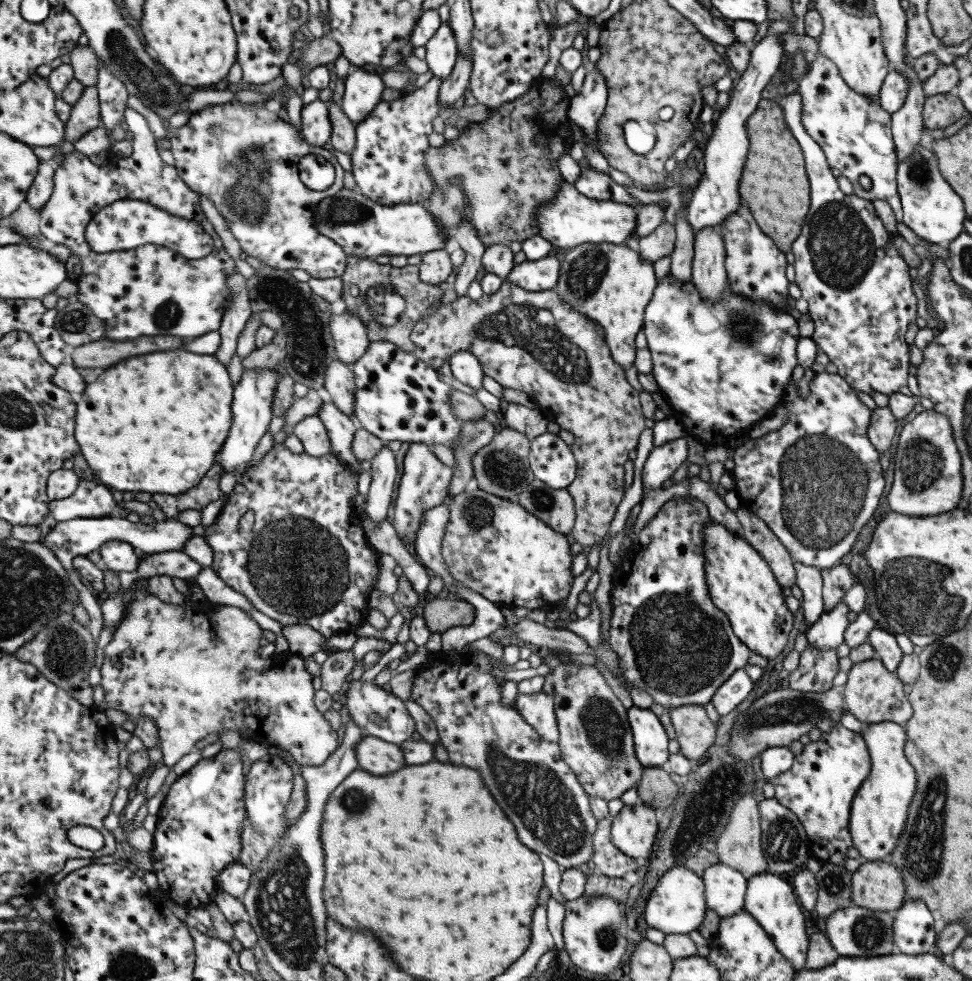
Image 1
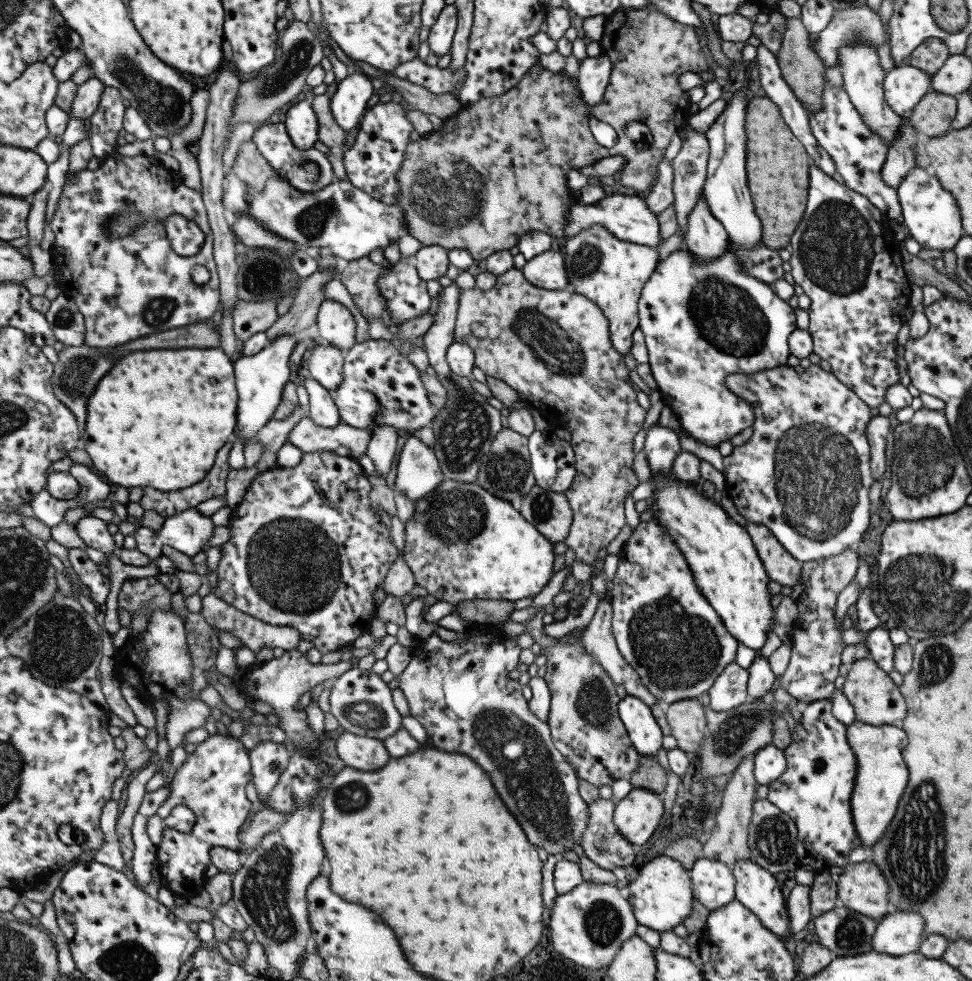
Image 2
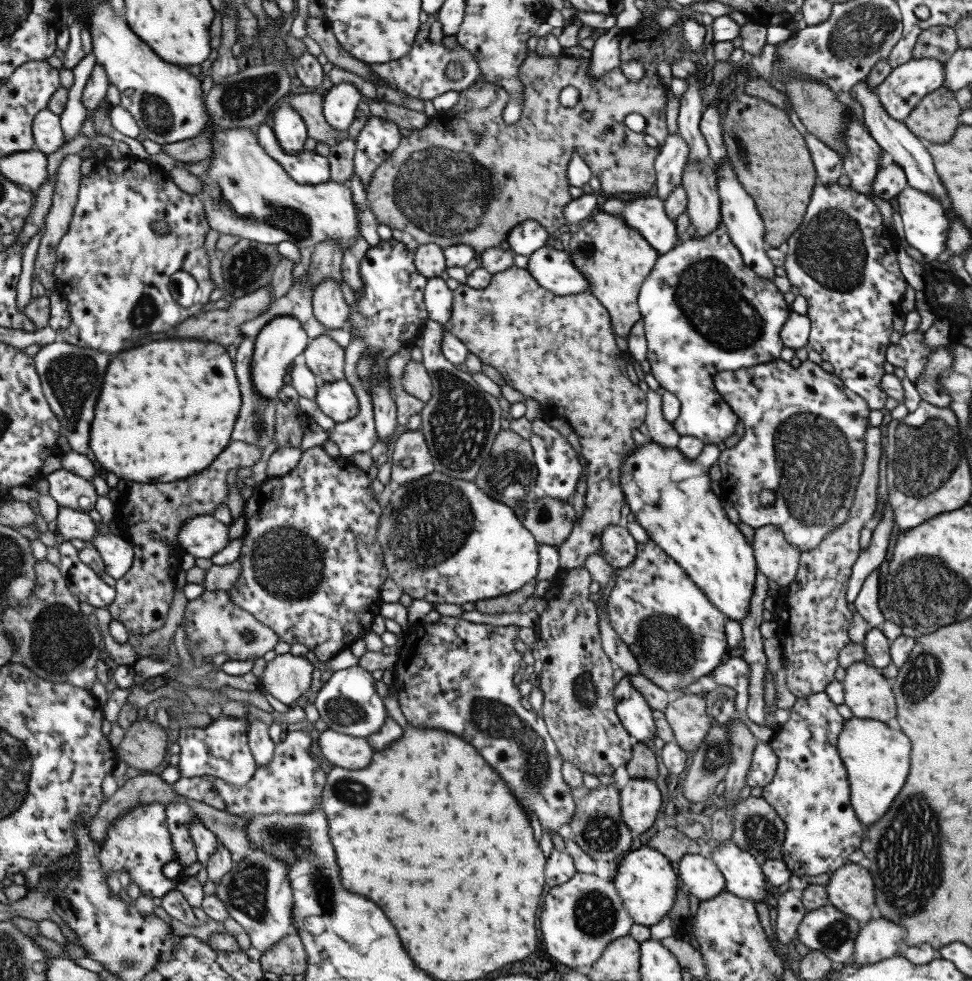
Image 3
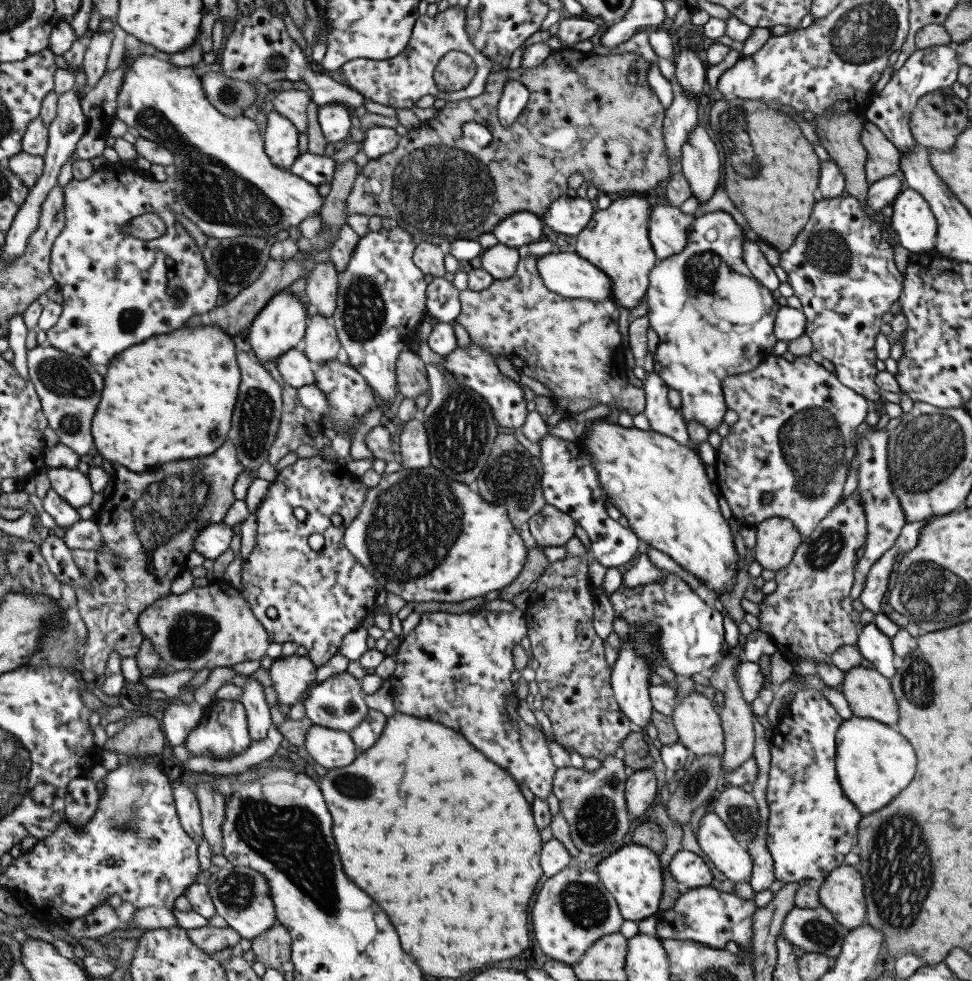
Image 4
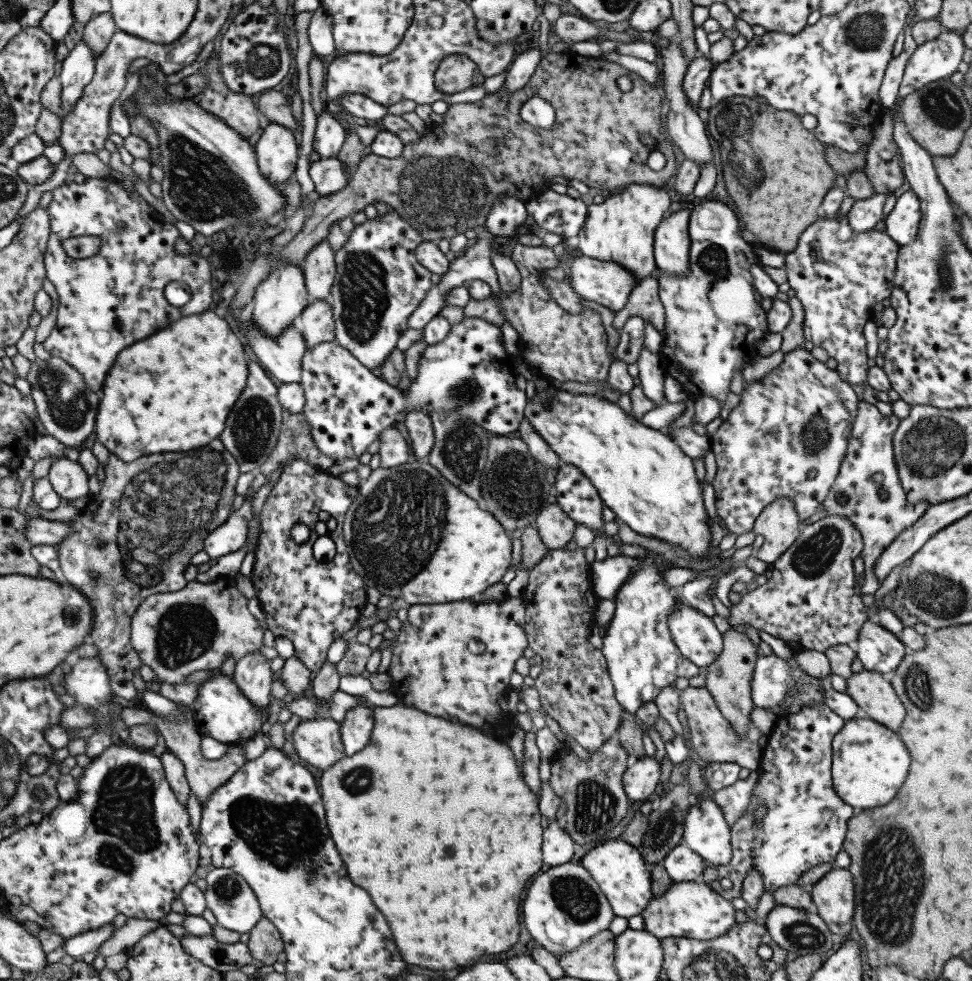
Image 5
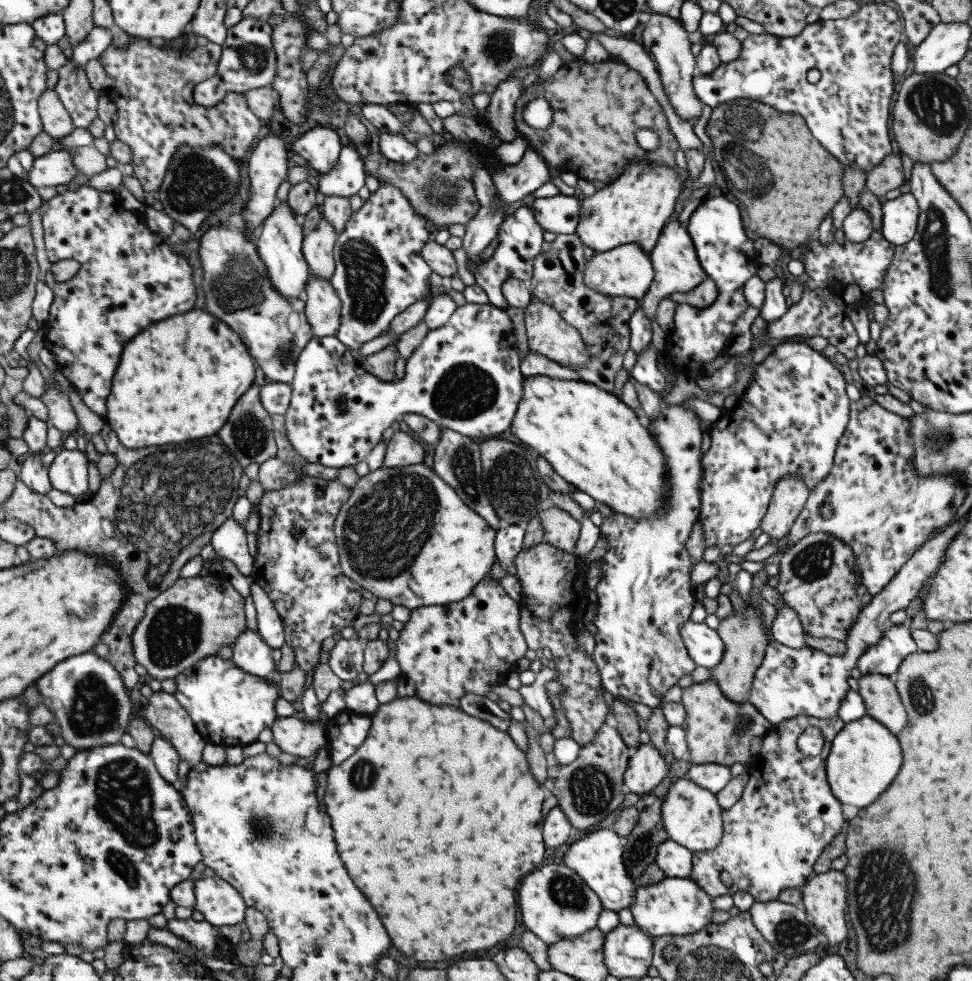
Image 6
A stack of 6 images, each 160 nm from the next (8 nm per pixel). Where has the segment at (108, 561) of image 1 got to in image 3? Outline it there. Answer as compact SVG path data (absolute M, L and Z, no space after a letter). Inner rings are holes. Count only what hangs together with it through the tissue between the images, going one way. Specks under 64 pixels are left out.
M58 506L57 516L51 528L55 528L62 538L69 540L78 538L89 542L94 538L97 525L91 521L87 513L82 513L64 506Z

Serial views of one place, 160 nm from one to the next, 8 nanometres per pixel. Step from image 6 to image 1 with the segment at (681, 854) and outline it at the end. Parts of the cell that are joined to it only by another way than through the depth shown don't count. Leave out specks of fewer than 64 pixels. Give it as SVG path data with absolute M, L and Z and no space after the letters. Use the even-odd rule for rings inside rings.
M723 863L707 865L701 873L706 908L720 917L733 916L743 909L746 878Z

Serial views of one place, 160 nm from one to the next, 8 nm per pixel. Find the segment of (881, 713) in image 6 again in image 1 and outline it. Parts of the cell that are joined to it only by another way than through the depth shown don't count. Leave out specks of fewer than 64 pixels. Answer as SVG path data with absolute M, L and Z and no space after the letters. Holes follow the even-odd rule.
M879 659L852 663L848 667L847 680L843 686L843 706L859 722L875 724L889 721L903 726L904 722L911 716L912 708L907 697L905 698L902 688L903 684L895 676L895 673L889 672Z

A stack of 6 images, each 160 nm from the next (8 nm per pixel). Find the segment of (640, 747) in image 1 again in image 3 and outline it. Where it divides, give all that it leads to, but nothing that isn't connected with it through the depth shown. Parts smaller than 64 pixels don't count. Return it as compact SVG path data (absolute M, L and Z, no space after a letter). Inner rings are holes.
M623 675L619 682L614 684L614 711L631 739L634 742L643 743L649 738L655 738L653 710L629 683L628 676Z

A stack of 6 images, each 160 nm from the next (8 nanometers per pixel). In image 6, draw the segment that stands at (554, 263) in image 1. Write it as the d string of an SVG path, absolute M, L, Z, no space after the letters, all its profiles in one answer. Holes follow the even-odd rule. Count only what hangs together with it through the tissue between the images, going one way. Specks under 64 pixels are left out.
M623 243L620 247L600 253L588 253L583 284L605 296L641 299L653 278L649 255L637 243Z

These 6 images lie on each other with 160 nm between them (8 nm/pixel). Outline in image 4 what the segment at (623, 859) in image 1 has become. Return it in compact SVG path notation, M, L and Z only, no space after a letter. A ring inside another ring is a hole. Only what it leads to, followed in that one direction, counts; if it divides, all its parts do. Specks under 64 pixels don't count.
M615 755L604 756L599 766L588 771L572 766L555 769L551 783L552 793L558 800L558 810L569 828L569 838L577 850L591 856L607 856L623 846L621 838L629 830L624 799L625 766Z

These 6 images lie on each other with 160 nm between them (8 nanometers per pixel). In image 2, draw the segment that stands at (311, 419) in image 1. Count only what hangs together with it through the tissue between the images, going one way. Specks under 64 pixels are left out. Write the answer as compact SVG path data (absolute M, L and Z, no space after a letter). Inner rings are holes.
M307 417L300 418L287 433L286 442L291 442L303 453L315 451L332 451L344 446L350 456L356 460L367 448L371 431L354 426L337 423L331 428L317 426Z

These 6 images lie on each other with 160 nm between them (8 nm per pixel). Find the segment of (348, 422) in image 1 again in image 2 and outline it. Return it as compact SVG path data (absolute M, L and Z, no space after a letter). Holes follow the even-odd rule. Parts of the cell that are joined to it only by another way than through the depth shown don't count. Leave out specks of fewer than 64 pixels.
M311 377L302 380L308 396L307 418L317 426L331 428L340 422L336 404L329 389L323 388Z

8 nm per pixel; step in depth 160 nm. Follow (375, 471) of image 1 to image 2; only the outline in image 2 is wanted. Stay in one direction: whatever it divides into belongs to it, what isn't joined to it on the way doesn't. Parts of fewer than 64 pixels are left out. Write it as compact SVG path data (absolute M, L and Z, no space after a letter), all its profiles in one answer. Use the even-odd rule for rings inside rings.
M381 425L375 427L370 433L370 439L364 452L373 462L377 475L386 475L391 468L393 456L395 456L395 448L399 433L389 425Z

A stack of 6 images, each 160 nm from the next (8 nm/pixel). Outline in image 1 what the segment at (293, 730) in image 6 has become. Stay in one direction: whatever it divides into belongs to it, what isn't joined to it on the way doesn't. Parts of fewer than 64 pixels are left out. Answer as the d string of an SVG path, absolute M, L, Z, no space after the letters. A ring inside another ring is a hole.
M361 737L354 746L354 755L359 769L377 776L395 772L405 765L398 745L375 737Z

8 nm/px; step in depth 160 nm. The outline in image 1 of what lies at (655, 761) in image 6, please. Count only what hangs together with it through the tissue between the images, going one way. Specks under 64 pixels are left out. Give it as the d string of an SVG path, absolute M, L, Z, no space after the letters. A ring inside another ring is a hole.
M641 802L623 805L612 818L609 837L624 855L648 858L657 832L657 818L651 805Z

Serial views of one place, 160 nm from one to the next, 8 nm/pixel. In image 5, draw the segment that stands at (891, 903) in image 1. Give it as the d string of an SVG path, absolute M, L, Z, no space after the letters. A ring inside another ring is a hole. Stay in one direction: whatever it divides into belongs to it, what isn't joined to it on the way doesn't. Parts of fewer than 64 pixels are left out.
M832 868L812 884L810 899L829 932L845 937L854 915L853 879L847 869Z

